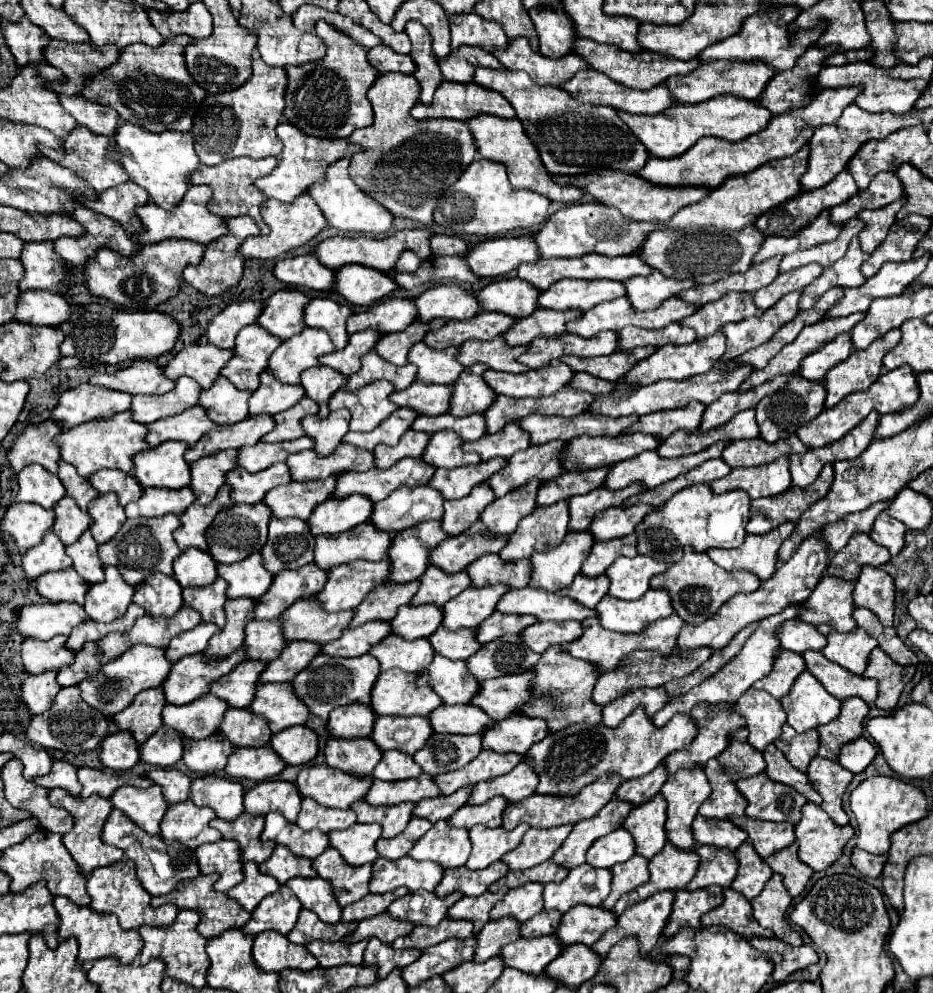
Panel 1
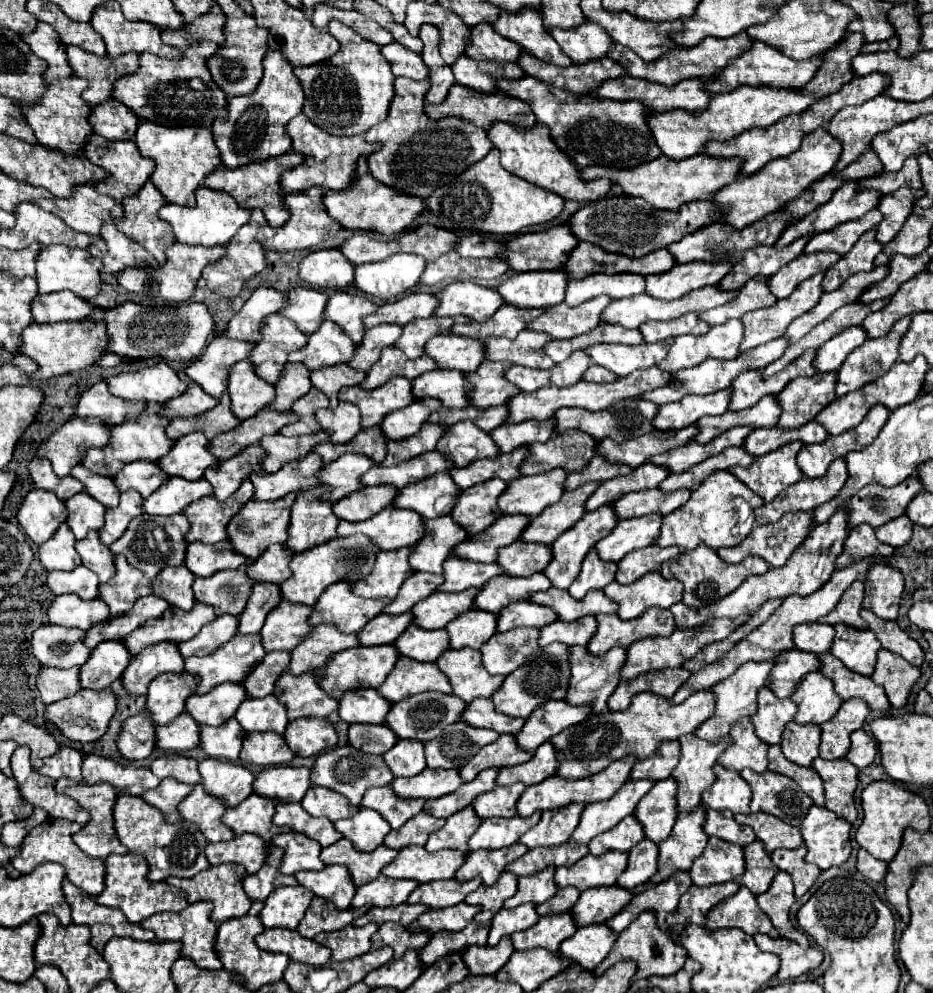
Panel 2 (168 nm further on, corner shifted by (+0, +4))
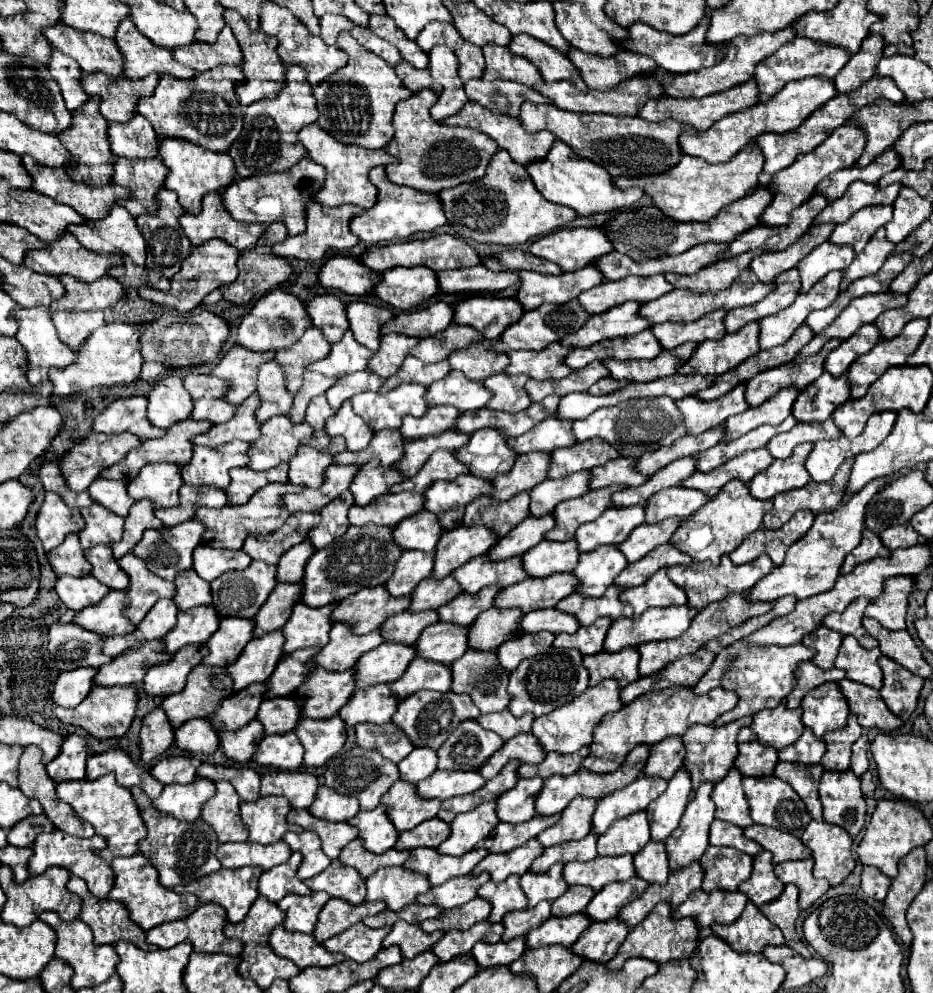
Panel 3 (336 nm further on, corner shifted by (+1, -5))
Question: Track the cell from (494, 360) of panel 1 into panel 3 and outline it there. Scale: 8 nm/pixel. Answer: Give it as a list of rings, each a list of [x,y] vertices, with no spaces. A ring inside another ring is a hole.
[[[551,342],[543,350],[519,350],[509,352],[509,366],[505,368],[507,374],[527,374],[533,380],[559,380],[565,378],[571,368],[565,364],[569,348],[561,346],[559,342]]]

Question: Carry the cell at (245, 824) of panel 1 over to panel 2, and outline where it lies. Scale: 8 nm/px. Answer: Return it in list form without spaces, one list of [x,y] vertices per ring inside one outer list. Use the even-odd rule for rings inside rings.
[[[252,793],[246,801],[242,801],[236,807],[228,807],[224,813],[224,823],[232,827],[236,835],[244,833],[256,833],[264,841],[270,843],[270,839],[278,833],[288,831],[288,827],[276,827],[272,823],[274,815],[274,799],[264,799],[262,795]]]

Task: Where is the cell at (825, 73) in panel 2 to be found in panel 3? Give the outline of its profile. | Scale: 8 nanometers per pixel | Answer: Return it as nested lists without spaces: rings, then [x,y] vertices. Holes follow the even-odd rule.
[[[871,34],[861,42],[859,52],[855,56],[851,56],[849,62],[833,78],[833,84],[839,94],[849,94],[849,92],[857,90],[863,82],[873,78],[875,64],[881,60],[883,46],[885,44],[879,34]]]

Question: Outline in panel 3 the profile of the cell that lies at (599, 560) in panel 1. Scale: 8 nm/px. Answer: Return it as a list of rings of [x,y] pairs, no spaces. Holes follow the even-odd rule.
[[[667,518],[657,524],[641,524],[627,536],[625,542],[617,544],[617,548],[623,552],[627,562],[637,562],[657,546],[667,544],[673,532],[679,528],[679,524],[681,524],[679,518]]]

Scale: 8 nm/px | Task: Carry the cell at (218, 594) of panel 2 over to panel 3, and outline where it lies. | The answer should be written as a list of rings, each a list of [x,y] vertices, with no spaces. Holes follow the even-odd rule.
[[[253,560],[249,568],[245,570],[233,570],[227,572],[223,576],[219,576],[217,580],[211,582],[211,596],[213,596],[213,608],[217,610],[217,614],[221,618],[227,616],[239,616],[239,618],[251,618],[255,616],[255,612],[261,608],[261,604],[267,600],[267,596],[271,594],[271,590],[277,586],[275,582],[275,566],[263,564],[261,560]]]

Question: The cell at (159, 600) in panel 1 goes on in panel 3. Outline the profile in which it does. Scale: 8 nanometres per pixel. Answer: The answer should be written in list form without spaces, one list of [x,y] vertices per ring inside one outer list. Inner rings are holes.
[[[193,568],[179,572],[179,576],[175,578],[175,586],[177,586],[177,592],[175,592],[173,602],[181,612],[187,612],[203,604],[205,606],[211,604],[209,582],[201,580]]]

